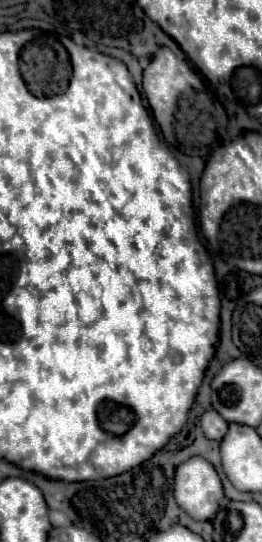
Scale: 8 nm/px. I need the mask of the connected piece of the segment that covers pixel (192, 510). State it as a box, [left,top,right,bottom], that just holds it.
[174,457,224,519]

